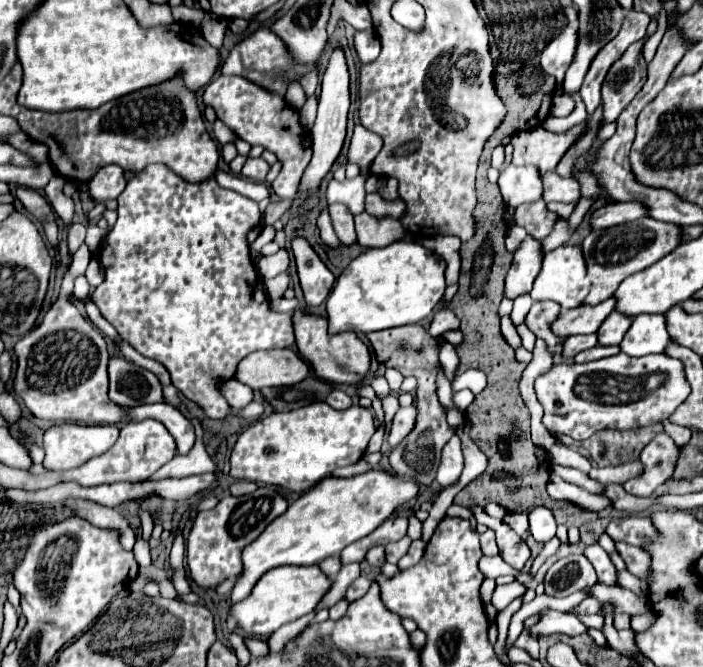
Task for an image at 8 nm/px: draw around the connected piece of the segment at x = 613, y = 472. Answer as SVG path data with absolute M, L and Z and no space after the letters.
M635 461L635 463L627 463L627 465L619 465L619 467L603 467L603 469L595 467L595 469L591 469L589 477L603 483L603 485L605 483L619 483L621 485L627 479L633 479L641 473L643 473L643 465L639 461Z

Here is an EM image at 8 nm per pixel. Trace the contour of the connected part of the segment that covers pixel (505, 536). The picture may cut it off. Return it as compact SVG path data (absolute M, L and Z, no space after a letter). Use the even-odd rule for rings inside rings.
M481 515L477 517L479 523L485 523L487 527L491 527L497 533L497 545L499 545L499 555L503 557L505 563L509 563L513 569L521 569L527 559L531 557L531 551L527 547L527 543L503 521L493 519L489 515Z

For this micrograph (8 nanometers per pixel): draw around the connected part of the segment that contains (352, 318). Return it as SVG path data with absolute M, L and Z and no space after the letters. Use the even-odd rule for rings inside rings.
M397 241L383 249L367 249L345 267L327 299L329 331L371 333L423 321L433 313L447 289L445 269L445 259L417 241Z

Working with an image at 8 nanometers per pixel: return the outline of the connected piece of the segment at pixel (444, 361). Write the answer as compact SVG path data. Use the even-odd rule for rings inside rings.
M441 341L441 353L439 353L439 361L443 365L445 377L449 379L449 383L453 383L455 375L457 375L457 367L459 367L459 357L453 349L453 345L449 341Z

